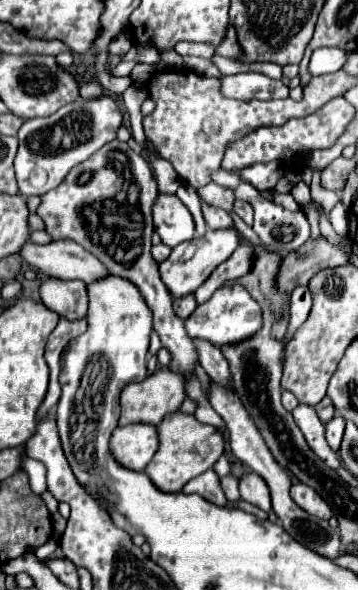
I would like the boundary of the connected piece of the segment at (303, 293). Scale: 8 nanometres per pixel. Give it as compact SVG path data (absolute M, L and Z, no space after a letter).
M297 286L295 292L291 294L291 322L289 322L289 332L285 338L285 344L291 338L291 332L295 332L299 328L299 324L303 324L309 316L311 310L311 292L307 286Z

